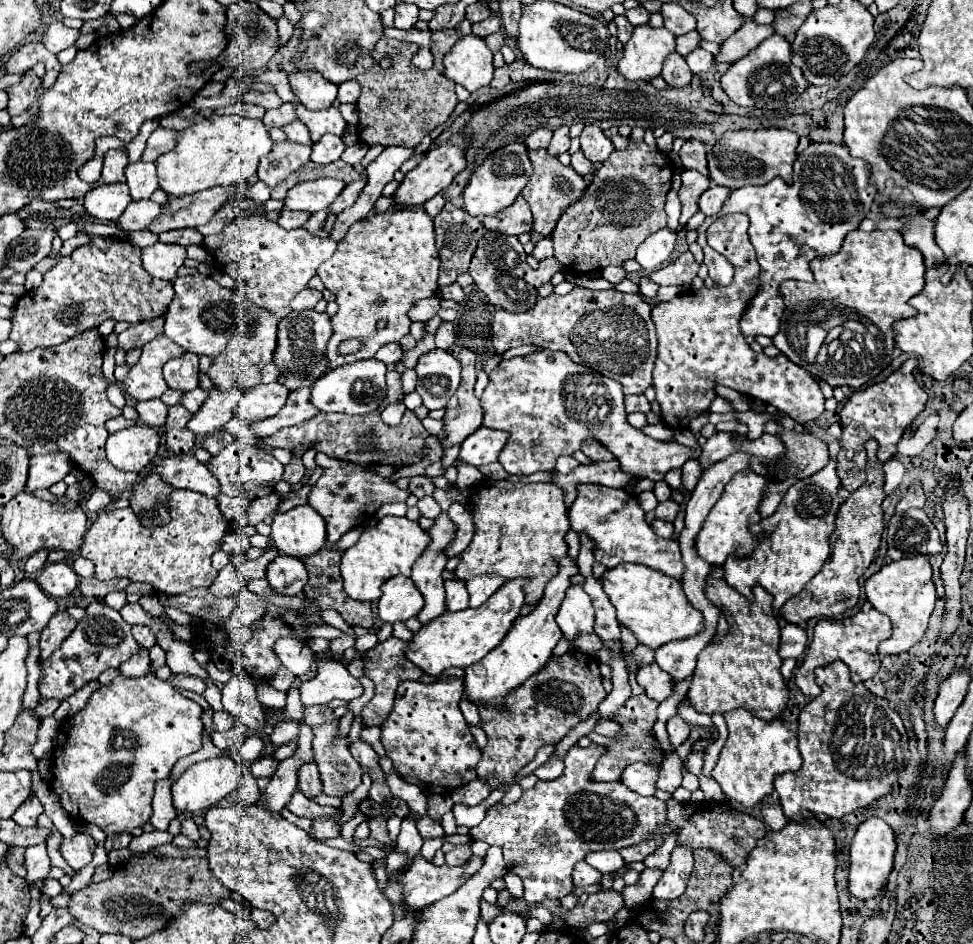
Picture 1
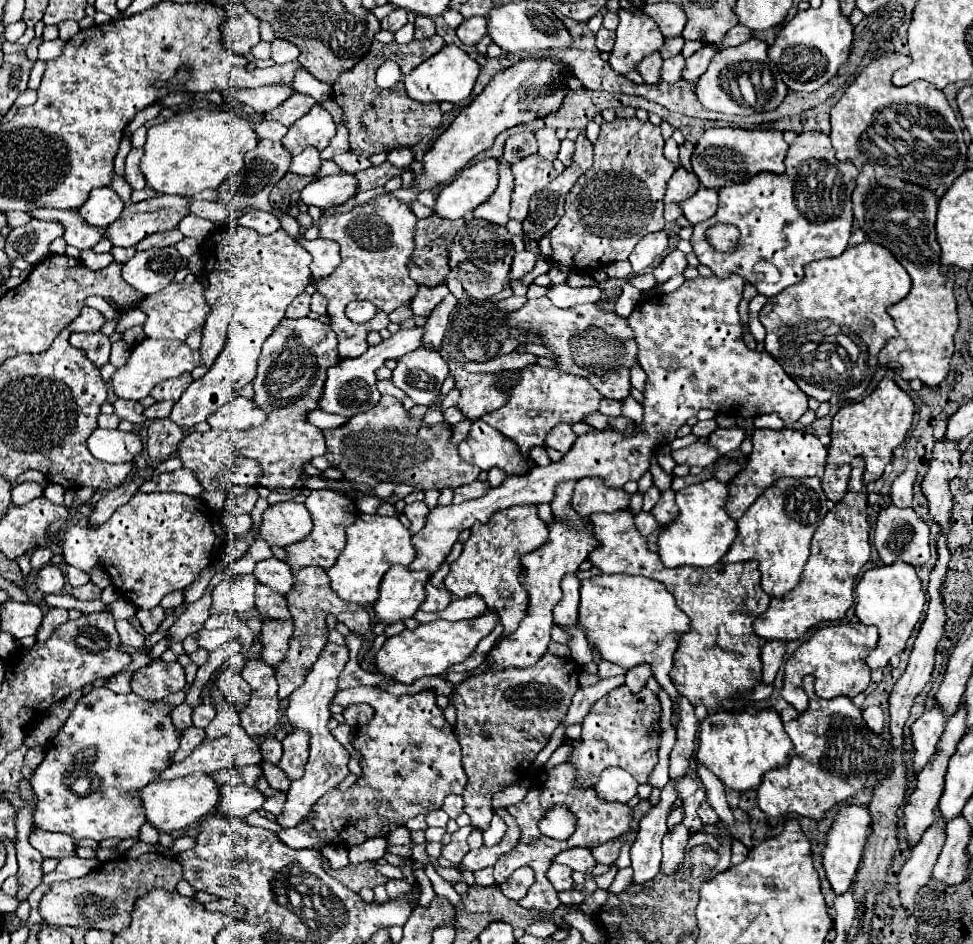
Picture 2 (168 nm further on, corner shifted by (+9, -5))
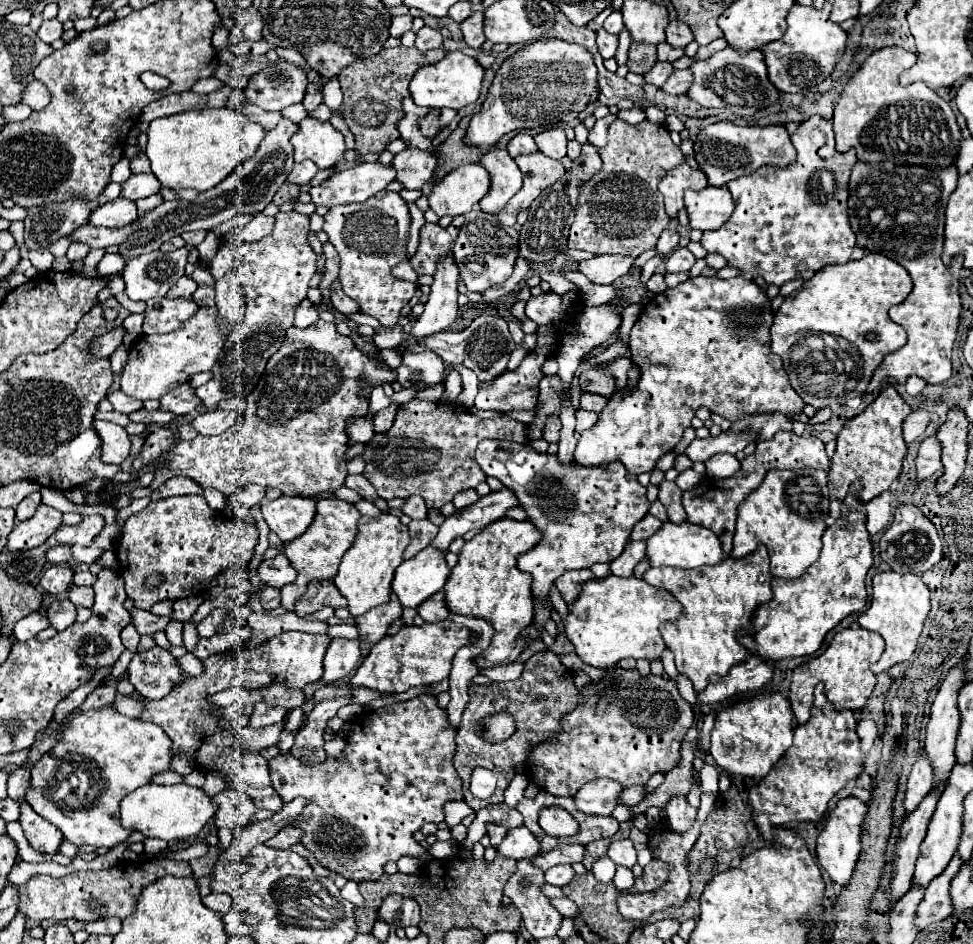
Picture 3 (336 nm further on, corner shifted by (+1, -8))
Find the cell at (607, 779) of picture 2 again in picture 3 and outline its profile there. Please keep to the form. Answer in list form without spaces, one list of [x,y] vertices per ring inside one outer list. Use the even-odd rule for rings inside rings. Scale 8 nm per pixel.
[[[595,779],[577,791],[573,801],[575,807],[587,815],[611,815],[621,789],[613,779]]]

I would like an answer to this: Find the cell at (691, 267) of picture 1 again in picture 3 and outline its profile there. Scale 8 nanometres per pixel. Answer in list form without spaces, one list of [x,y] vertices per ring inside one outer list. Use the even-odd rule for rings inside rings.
[[[679,247],[667,257],[667,271],[671,271],[671,273],[689,271],[693,267],[693,263],[695,263],[695,255],[687,247]]]

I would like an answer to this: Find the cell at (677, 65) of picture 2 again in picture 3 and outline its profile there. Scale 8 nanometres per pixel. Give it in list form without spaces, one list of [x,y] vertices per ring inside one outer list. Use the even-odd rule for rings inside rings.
[[[657,61],[657,63],[643,75],[643,79],[645,79],[645,83],[651,83],[651,85],[655,85],[655,87],[661,87],[661,85],[669,79],[671,73],[673,73],[671,63],[661,63],[661,61]]]

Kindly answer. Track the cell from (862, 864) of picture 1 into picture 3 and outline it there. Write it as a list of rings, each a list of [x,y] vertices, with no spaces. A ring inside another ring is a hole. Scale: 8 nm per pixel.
[[[845,797],[835,803],[835,807],[827,815],[827,825],[817,837],[817,861],[829,873],[829,877],[845,885],[855,871],[855,863],[861,851],[861,825],[867,813],[867,805],[859,797]]]

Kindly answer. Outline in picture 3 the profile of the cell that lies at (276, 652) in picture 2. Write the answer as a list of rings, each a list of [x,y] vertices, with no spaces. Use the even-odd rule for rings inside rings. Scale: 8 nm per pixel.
[[[323,497],[317,501],[317,513],[315,513],[315,521],[311,523],[311,527],[299,535],[297,539],[293,539],[289,545],[285,545],[287,549],[287,557],[293,563],[293,567],[297,569],[297,579],[293,585],[287,585],[281,589],[281,605],[293,611],[295,601],[303,595],[303,591],[307,589],[307,583],[313,579],[333,579],[337,573],[337,567],[341,563],[341,557],[345,555],[345,551],[353,545],[355,535],[357,535],[357,521],[359,521],[361,513],[355,509],[355,505],[347,503],[347,501],[339,501],[339,499],[331,499],[331,497]]]

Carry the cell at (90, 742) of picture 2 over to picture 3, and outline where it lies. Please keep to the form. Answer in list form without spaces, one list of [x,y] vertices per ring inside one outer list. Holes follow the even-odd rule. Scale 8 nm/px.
[[[111,705],[97,711],[85,711],[69,719],[63,739],[47,755],[43,755],[39,763],[35,763],[25,801],[35,813],[53,823],[67,841],[75,845],[113,847],[133,833],[121,827],[119,801],[137,787],[147,785],[155,773],[167,771],[171,757],[171,739],[167,739],[167,733],[159,725],[123,717]]]

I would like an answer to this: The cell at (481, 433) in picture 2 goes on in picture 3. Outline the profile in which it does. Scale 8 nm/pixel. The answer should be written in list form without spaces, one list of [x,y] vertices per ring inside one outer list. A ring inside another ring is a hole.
[[[485,439],[483,443],[479,443],[475,459],[485,471],[485,475],[499,479],[509,491],[513,491],[513,495],[519,501],[519,507],[523,507],[527,513],[527,521],[531,521],[543,533],[541,541],[531,551],[523,553],[517,559],[517,567],[525,573],[531,573],[535,579],[533,581],[533,591],[537,593],[535,595],[535,621],[525,631],[527,639],[533,641],[539,637],[537,627],[545,625],[545,621],[551,617],[551,609],[547,605],[549,595],[545,593],[555,583],[555,579],[563,575],[563,571],[567,569],[589,569],[595,563],[609,563],[617,559],[629,541],[629,533],[633,525],[649,513],[651,501],[647,499],[647,489],[637,481],[635,475],[629,475],[623,463],[605,463],[599,467],[583,467],[579,463],[571,463],[571,467],[565,467],[557,459],[557,455],[537,453],[529,445],[503,443],[495,439]],[[541,481],[543,481],[543,489],[531,489]]]

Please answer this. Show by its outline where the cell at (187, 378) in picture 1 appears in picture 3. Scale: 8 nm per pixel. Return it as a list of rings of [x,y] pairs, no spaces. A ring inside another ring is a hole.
[[[183,383],[177,389],[173,389],[171,393],[167,393],[167,395],[161,397],[161,409],[163,411],[171,411],[175,415],[193,413],[199,407],[201,407],[201,401],[195,395],[195,389],[189,387],[189,383]]]

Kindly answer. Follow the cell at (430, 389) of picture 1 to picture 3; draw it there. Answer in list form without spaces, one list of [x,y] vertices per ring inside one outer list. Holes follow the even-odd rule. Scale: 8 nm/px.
[[[433,351],[421,353],[403,353],[403,361],[397,367],[397,381],[405,389],[425,389],[427,385],[435,385],[445,377],[445,363]]]

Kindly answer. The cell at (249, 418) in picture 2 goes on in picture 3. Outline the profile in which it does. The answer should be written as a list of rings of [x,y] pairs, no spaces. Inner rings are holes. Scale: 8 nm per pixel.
[[[205,411],[195,415],[191,421],[191,427],[199,435],[219,435],[235,425],[235,419],[239,417],[239,411]]]

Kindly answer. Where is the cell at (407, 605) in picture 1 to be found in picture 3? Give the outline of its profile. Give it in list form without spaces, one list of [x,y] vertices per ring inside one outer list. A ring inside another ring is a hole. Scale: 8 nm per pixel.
[[[429,545],[397,567],[393,591],[403,607],[417,609],[425,599],[443,589],[449,575],[451,569],[447,567],[445,553]]]

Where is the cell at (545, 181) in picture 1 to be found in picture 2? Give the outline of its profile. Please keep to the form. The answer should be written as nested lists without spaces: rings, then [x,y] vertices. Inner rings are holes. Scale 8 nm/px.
[[[531,154],[517,164],[511,164],[511,172],[515,176],[515,190],[511,198],[511,218],[517,222],[525,222],[529,214],[531,196],[543,190],[551,180],[559,176],[549,160],[543,160],[539,154]]]

